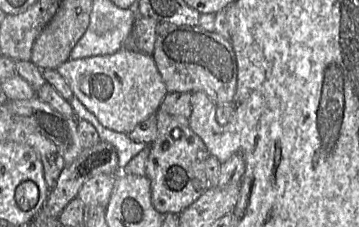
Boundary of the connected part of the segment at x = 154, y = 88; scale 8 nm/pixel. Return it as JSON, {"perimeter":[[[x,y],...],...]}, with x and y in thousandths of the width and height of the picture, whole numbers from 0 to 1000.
{"perimeter":[[[345,211],[309,242],[195,260],[156,308],[181,348],[203,419],[290,559],[348,590],[435,502],[465,414],[423,242]]]}

